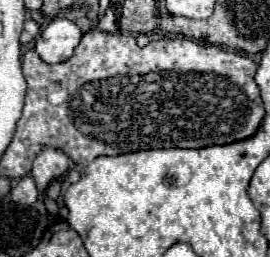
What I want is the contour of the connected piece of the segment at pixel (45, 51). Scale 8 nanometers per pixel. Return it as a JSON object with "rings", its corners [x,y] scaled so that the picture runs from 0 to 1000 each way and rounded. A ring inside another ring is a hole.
{"rings":[[[204,66],[130,152],[130,198],[167,245],[248,237],[300,152],[300,113],[233,66]]]}

